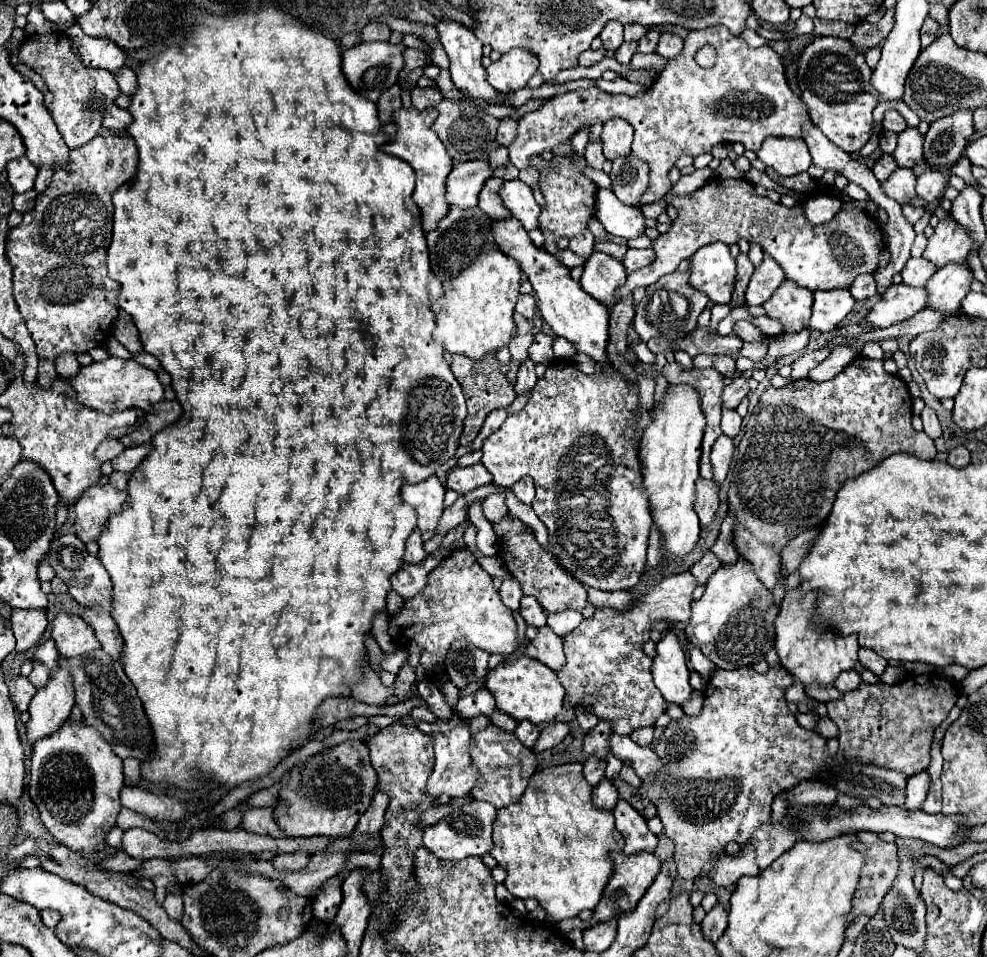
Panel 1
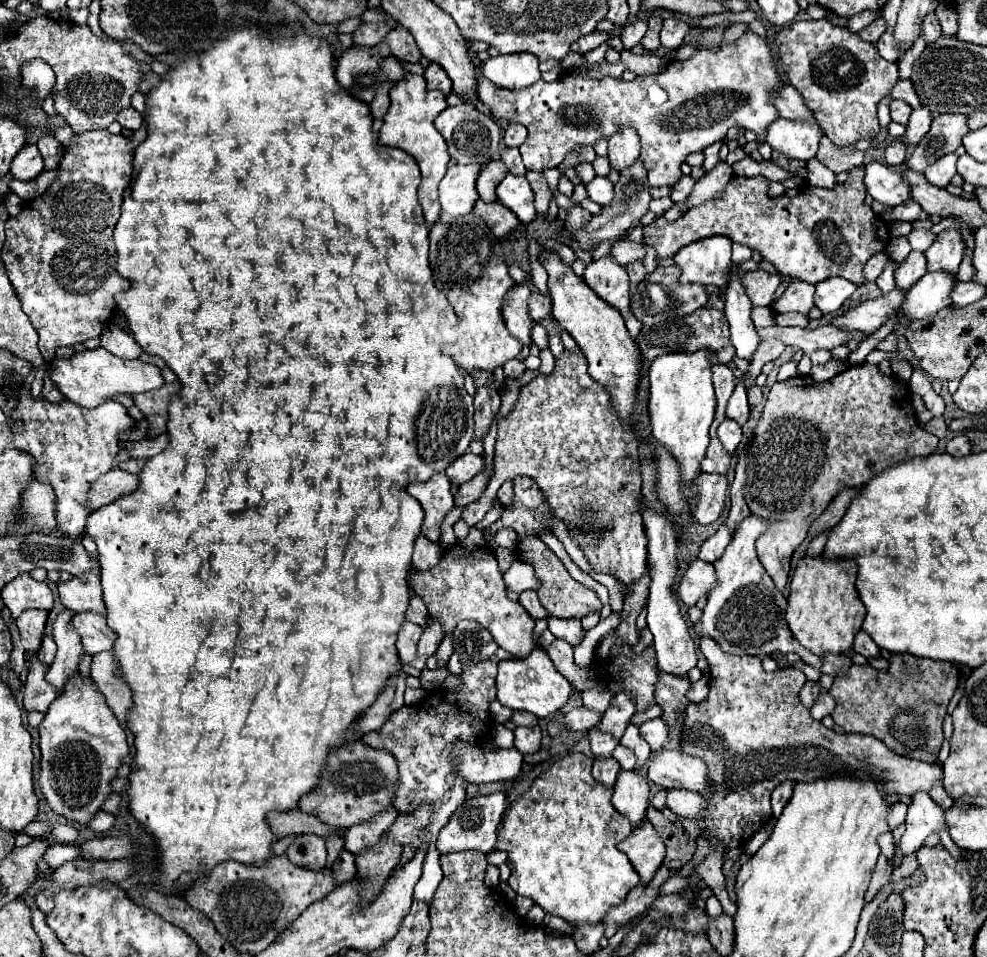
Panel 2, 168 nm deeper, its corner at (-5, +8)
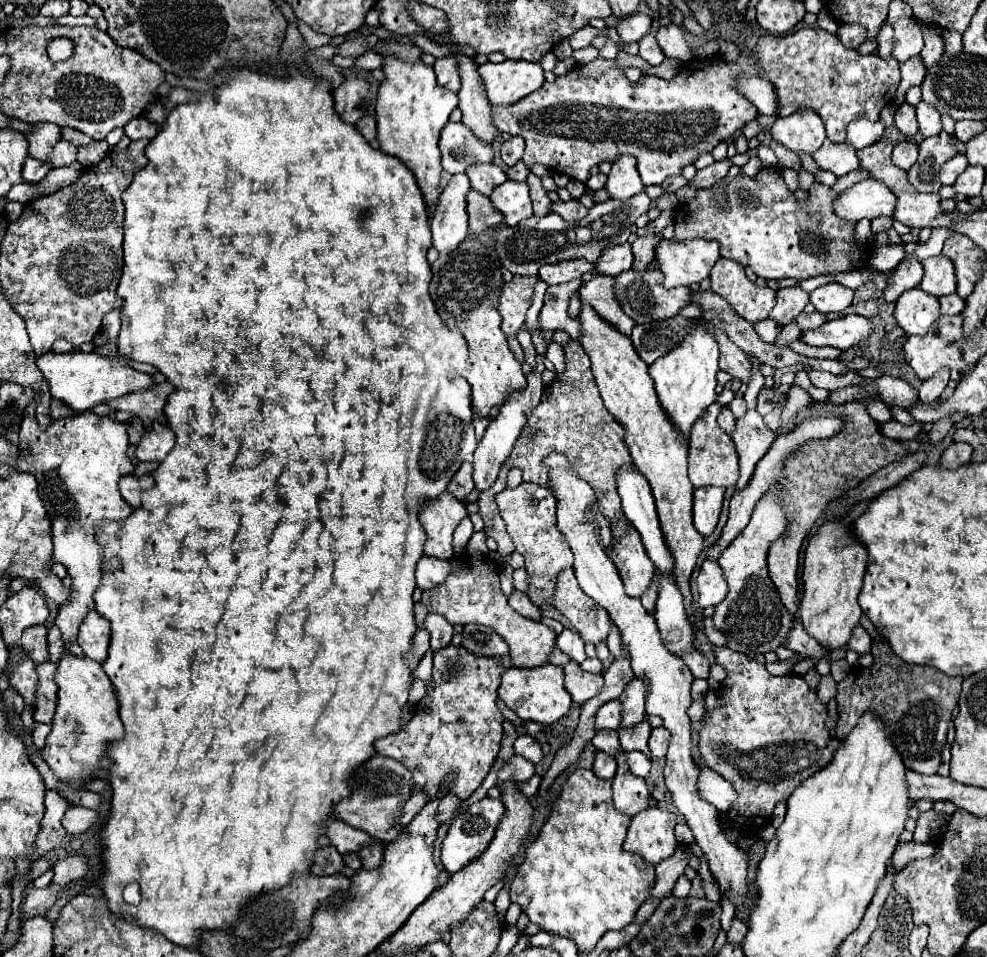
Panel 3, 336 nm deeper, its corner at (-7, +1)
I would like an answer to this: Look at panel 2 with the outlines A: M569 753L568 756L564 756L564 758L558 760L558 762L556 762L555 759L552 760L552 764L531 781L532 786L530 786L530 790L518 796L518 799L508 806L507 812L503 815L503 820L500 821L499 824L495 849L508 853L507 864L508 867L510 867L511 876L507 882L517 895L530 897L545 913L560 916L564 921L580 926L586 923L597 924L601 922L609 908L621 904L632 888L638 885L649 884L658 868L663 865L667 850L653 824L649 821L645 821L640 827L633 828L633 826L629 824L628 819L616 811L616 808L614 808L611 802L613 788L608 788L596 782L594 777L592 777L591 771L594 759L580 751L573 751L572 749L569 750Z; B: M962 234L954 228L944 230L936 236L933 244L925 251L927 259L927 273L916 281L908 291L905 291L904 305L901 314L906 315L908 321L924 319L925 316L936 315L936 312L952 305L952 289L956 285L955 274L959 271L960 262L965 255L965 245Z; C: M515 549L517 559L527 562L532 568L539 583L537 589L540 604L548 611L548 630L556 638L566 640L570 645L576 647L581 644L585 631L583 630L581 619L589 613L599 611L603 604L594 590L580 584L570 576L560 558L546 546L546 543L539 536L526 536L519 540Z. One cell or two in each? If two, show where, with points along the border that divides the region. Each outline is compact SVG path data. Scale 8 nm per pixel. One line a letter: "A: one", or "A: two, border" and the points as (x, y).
A: two, border (633, 828), (616, 846), (627, 857), (637, 873), (639, 884)
B: two, border (927, 271), (943, 270), (954, 276)
C: two, border (549, 616), (575, 617), (580, 619)

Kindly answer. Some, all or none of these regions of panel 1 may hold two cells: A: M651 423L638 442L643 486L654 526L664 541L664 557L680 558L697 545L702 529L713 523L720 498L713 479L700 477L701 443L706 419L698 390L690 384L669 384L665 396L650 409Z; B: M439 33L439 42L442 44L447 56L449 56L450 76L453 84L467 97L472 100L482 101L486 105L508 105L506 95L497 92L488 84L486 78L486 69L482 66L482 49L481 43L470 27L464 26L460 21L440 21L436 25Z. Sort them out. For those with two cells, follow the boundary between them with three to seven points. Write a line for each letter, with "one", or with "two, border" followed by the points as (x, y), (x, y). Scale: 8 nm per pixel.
A: two, border (700, 477), (694, 484), (695, 500), (693, 507), (702, 528)
B: one

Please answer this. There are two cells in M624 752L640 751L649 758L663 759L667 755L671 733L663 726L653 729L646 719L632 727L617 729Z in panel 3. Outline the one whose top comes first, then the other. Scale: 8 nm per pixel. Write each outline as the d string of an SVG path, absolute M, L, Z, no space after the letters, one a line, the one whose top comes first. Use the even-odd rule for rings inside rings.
M641 719L640 723L632 727L621 727L617 729L619 741L624 752L640 751L643 755L651 758L649 748L650 734L653 730L646 719Z
M663 726L656 727L651 731L649 748L651 758L663 759L667 755L669 743L671 741L671 733Z

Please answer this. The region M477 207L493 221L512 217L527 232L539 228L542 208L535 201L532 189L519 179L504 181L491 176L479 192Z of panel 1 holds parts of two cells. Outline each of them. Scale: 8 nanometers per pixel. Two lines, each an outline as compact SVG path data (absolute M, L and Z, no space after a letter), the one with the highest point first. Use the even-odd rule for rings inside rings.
M491 176L485 181L483 189L479 192L477 207L482 209L493 221L510 217L499 196L499 190L503 184L504 180Z
M519 179L504 181L499 190L500 199L512 219L522 224L524 230L539 228L540 206L535 201L533 191Z

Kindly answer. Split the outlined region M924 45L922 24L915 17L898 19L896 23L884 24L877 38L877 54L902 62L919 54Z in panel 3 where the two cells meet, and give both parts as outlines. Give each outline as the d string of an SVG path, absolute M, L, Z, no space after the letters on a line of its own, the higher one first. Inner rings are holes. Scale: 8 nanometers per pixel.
M915 17L898 19L892 24L894 30L894 49L892 58L902 62L919 54L924 45L922 24Z
M890 23L884 24L877 38L877 54L881 58L889 60L892 58L894 49L894 30Z

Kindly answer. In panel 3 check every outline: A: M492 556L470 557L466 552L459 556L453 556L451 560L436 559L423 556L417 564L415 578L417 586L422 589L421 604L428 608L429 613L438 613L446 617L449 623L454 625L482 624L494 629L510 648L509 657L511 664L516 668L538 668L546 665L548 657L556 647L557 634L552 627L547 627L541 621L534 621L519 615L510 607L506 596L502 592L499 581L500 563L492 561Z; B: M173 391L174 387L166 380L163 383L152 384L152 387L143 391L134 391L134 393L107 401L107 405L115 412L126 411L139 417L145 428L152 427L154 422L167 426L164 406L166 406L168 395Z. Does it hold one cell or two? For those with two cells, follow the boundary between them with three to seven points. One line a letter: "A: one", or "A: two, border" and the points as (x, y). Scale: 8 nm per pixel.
A: two, border (451, 560), (450, 572), (446, 578), (436, 586), (423, 591)
B: one

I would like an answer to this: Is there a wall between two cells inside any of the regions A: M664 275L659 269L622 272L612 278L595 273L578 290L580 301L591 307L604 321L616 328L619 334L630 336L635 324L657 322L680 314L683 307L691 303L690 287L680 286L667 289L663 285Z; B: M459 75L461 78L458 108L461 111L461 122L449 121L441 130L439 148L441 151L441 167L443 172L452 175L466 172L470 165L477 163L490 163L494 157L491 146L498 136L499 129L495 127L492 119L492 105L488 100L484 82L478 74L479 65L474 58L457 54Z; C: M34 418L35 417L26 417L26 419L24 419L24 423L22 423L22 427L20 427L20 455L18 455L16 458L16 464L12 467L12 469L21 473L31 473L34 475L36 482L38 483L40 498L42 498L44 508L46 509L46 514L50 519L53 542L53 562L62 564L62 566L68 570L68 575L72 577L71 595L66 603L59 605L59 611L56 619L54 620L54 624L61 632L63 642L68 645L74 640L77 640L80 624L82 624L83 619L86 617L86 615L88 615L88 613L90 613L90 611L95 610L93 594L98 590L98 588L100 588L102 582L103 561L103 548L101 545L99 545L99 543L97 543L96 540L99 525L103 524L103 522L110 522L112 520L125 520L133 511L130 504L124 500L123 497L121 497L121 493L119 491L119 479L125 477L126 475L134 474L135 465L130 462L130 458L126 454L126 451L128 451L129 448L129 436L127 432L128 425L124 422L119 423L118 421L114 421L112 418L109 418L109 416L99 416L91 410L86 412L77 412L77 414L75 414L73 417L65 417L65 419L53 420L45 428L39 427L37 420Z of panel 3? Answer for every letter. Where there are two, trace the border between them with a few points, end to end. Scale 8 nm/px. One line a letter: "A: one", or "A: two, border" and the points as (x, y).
A: two, border (613, 278), (613, 294), (615, 299), (623, 311), (635, 323)
B: two, border (461, 122), (477, 138), (490, 144)
C: one

